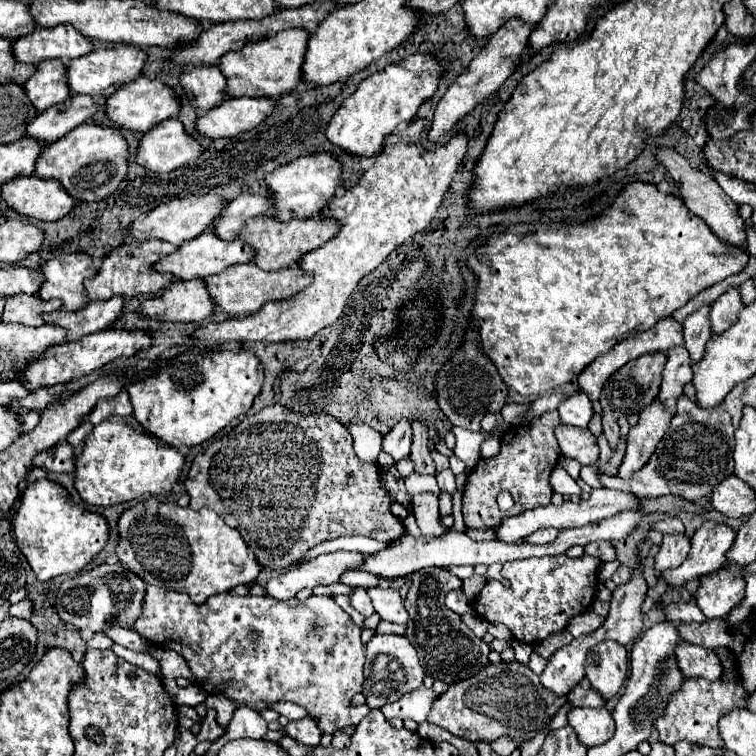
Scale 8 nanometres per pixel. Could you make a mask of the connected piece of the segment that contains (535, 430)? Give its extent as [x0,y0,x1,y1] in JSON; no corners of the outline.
[462,411,560,529]

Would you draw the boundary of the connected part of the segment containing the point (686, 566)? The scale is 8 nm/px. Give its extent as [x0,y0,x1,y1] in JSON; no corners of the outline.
[660,521,736,587]

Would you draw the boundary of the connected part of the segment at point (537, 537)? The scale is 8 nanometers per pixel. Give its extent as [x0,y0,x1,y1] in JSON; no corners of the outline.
[526,527,560,545]

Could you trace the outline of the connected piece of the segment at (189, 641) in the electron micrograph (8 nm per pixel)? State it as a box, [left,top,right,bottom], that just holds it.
[134,587,370,731]

